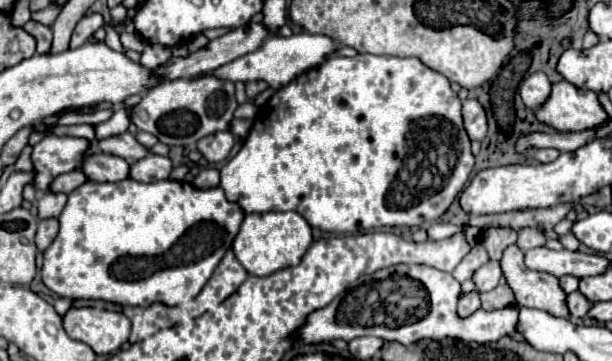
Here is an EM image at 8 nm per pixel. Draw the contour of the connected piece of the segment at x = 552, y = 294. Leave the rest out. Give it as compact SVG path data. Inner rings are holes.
M508 246L500 264L518 304L544 310L558 318L570 318L566 292L562 290L558 278L552 274L528 270L524 266L522 250L518 246Z

